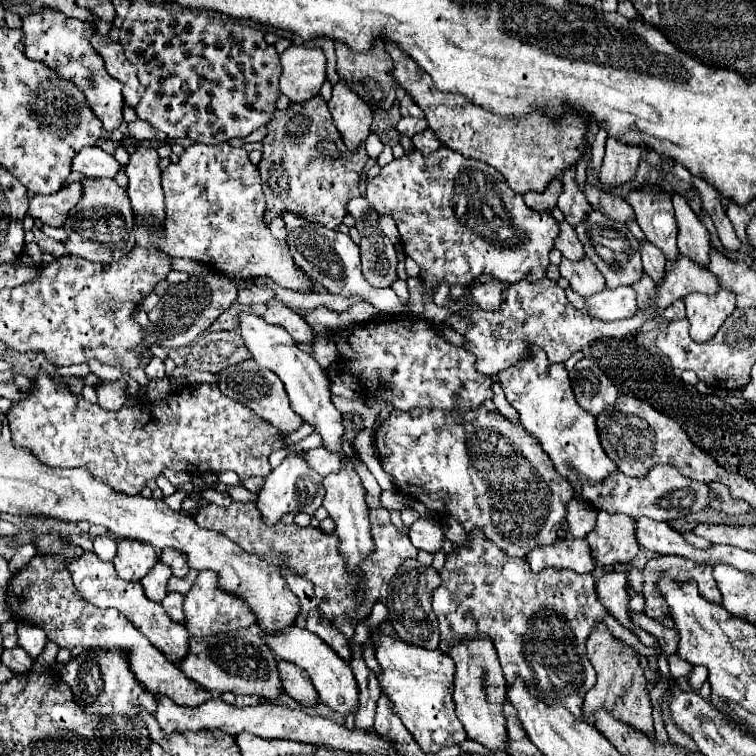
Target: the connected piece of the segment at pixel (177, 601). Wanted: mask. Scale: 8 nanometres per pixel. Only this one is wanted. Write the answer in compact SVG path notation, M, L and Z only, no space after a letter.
M168 593L162 599L162 607L164 611L178 623L184 623L184 611L182 611L182 603L184 603L184 595L180 593Z

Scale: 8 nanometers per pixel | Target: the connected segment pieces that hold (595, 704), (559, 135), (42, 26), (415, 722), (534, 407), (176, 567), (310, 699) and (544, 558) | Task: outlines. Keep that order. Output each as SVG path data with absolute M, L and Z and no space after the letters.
M596 625L594 633L590 633L588 643L588 659L592 667L596 669L596 685L586 693L584 707L582 707L582 719L590 725L594 725L594 713L598 709L610 711L610 715L618 717L618 721L646 733L648 737L654 737L654 721L652 721L652 705L648 697L648 681L642 673L642 667L638 663L638 653L612 637L612 633L606 629L606 625Z
M386 43L386 51L394 59L394 79L412 95L412 99L424 111L430 129L434 129L442 145L470 159L492 165L506 177L508 185L516 193L542 193L554 177L560 177L566 169L576 167L576 163L582 159L586 149L588 125L578 115L566 113L566 117L552 121L546 117L546 113L534 111L524 119L502 119L470 103L460 93L438 91L430 75L422 71L410 57L406 57L406 53L400 51L396 45Z
M42 11L42 13L32 13L22 19L24 21L24 47L26 55L30 59L46 63L50 69L58 71L62 77L74 81L84 93L86 99L94 111L94 115L104 123L104 131L112 133L114 129L120 127L122 123L122 83L114 81L104 69L102 57L92 49L90 37L94 35L94 29L80 21L80 19L70 19L64 17L58 11Z
M380 629L372 631L372 639L376 645L376 659L378 659L380 667L384 669L384 673L378 675L382 691L394 703L394 711L400 715L404 727L412 733L412 737L416 739L420 749L426 755L434 755L442 747L450 747L450 745L458 745L458 743L466 741L468 739L466 731L462 729L462 723L458 721L458 717L454 713L454 703L452 703L452 681L454 681L454 671L456 671L454 661L448 655L442 655L440 651L428 651L428 649L422 649L416 645L408 645L400 639L392 639L384 633L380 633Z
M532 349L532 357L528 361L520 361L508 369L504 369L502 373L498 373L498 381L500 381L500 387L504 389L506 393L506 399L508 403L518 411L518 417L520 417L520 425L540 441L542 449L548 453L548 457L552 459L554 463L554 469L558 471L560 477L564 477L572 489L574 489L574 497L578 501L586 501L580 491L582 491L582 481L580 477L586 477L586 481L590 485L596 485L596 483L602 483L602 479L606 479L610 473L618 471L618 467L614 465L612 459L608 459L608 455L604 453L602 445L600 445L600 439L598 439L598 431L596 431L596 417L586 413L574 399L574 393L572 393L572 387L570 387L570 379L568 379L568 373L564 369L564 365L550 365L548 359L546 359L546 353L542 349Z
M164 549L162 555L160 555L160 561L166 563L170 569L172 569L172 575L174 577L182 577L188 573L188 565L186 565L186 557L180 553L180 551L174 551L174 549Z
M280 661L278 663L278 671L280 671L280 679L282 679L282 687L284 691L294 699L298 701L300 705L306 705L306 707L312 707L312 705L318 705L318 693L308 677L308 673L304 669L300 669L298 665L294 663L288 663L288 661Z
M566 537L556 541L550 547L536 547L528 555L528 563L534 573L540 573L546 567L570 569L576 573L594 573L596 561L590 553L590 547L584 539Z

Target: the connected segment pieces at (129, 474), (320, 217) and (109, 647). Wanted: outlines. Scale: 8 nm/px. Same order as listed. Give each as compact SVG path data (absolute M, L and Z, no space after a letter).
M46 373L36 377L36 387L30 391L30 397L16 403L8 411L10 431L14 447L26 447L32 451L40 463L48 467L88 467L88 471L106 481L114 491L126 495L138 495L148 479L156 479L164 469L186 471L186 473L222 473L234 471L240 481L248 477L266 477L270 473L268 457L272 451L282 449L286 437L274 429L268 421L258 417L246 405L226 397L214 385L196 385L186 387L184 391L170 395L158 403L140 403L140 407L122 407L120 411L106 411L98 403L88 403L72 395L60 381L50 379Z
M320 95L302 103L290 103L288 109L274 111L266 131L258 169L270 215L280 217L290 211L312 223L336 229L346 215L348 201L360 195L360 171L368 161L364 147L356 153L348 151Z
M66 545L60 553L34 555L18 573L14 573L6 587L6 603L10 605L12 619L16 623L22 621L44 629L48 641L54 641L58 647L68 649L72 659L84 651L94 649L128 653L130 669L134 677L142 681L142 687L152 695L162 693L182 707L202 705L202 701L212 697L208 691L204 693L198 683L190 681L174 663L170 663L166 655L160 653L142 633L138 633L138 629L120 611L100 609L80 597L72 583L68 563L74 557L80 557L82 553L82 547Z

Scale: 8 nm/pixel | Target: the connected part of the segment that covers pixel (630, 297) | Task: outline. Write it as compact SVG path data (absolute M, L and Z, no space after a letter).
M618 287L618 289L604 289L592 297L586 299L590 305L590 317L602 319L602 321L616 321L616 319L628 319L638 313L636 293L632 287Z

